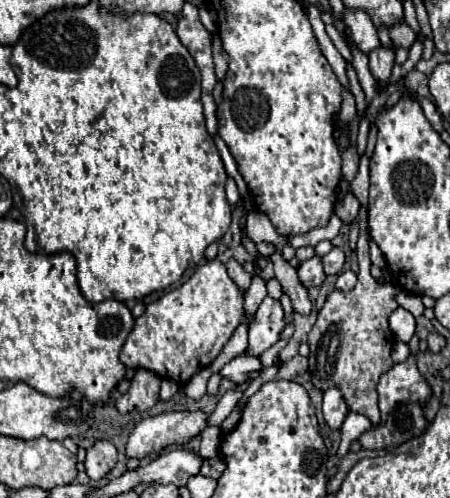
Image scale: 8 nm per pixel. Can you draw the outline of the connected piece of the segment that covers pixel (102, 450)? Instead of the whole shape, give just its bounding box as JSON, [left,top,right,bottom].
[85,440,117,482]

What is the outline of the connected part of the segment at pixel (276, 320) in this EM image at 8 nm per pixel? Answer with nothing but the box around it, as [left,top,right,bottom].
[245,298,285,358]

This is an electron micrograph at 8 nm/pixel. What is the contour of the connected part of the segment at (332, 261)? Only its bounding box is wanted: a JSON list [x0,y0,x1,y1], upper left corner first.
[321,248,345,274]

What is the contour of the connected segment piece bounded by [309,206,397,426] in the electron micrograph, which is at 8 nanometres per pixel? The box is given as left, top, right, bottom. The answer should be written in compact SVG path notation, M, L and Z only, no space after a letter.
M361 206L357 214L359 240L357 240L357 258L359 258L359 280L351 292L333 290L325 300L313 330L309 332L309 374L317 390L325 392L329 388L339 388L349 410L369 416L377 426L381 416L377 408L377 382L383 372L393 366L391 348L395 336L389 330L387 318L395 310L397 302L393 296L397 288L393 284L379 286L369 272L369 236L367 236L367 208Z

